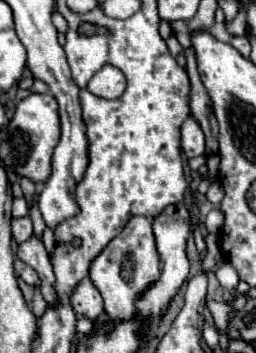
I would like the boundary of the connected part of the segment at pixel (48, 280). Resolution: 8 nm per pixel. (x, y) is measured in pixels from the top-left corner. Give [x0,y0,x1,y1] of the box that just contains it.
[17,236,57,304]

